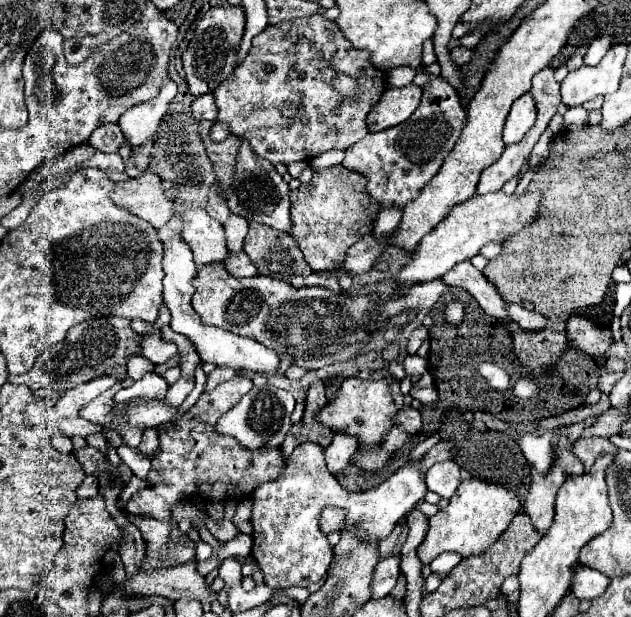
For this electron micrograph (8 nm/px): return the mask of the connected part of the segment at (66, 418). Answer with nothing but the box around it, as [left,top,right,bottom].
[54,376,118,438]

